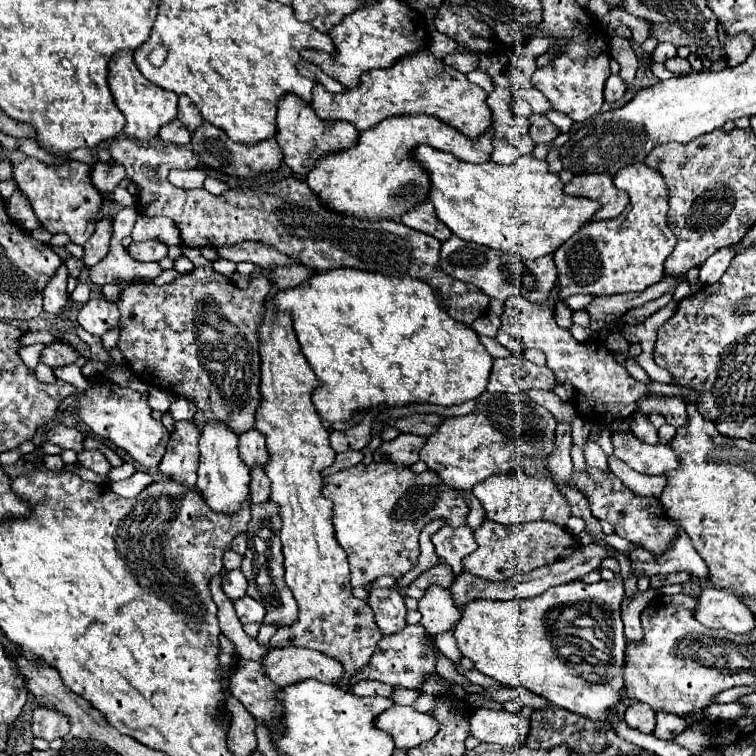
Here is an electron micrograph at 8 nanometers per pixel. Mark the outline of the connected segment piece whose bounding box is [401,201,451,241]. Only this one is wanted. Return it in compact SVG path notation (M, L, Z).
M425 201L421 205L417 205L413 211L405 213L401 217L401 223L403 225L409 225L411 229L417 229L421 233L427 233L427 235L433 235L435 239L439 241L445 241L451 237L451 231L449 227L445 227L445 223L441 223L437 219L437 213L435 213L435 207L433 203Z

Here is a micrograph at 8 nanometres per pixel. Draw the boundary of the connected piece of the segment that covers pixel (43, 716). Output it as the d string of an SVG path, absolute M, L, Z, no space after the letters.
M39 707L31 715L31 733L33 733L33 737L53 741L53 739L65 737L69 733L69 729L71 729L69 727L69 717L59 713L59 711Z

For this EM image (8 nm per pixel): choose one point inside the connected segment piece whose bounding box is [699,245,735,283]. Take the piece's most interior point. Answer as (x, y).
(714, 267)

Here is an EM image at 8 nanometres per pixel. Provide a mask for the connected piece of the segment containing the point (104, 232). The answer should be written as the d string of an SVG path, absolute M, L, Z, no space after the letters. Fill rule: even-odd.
M107 215L107 217L97 221L97 229L95 229L93 237L89 237L87 243L83 245L83 249L85 249L83 263L87 267L97 265L107 255L111 235L113 235L113 215Z

